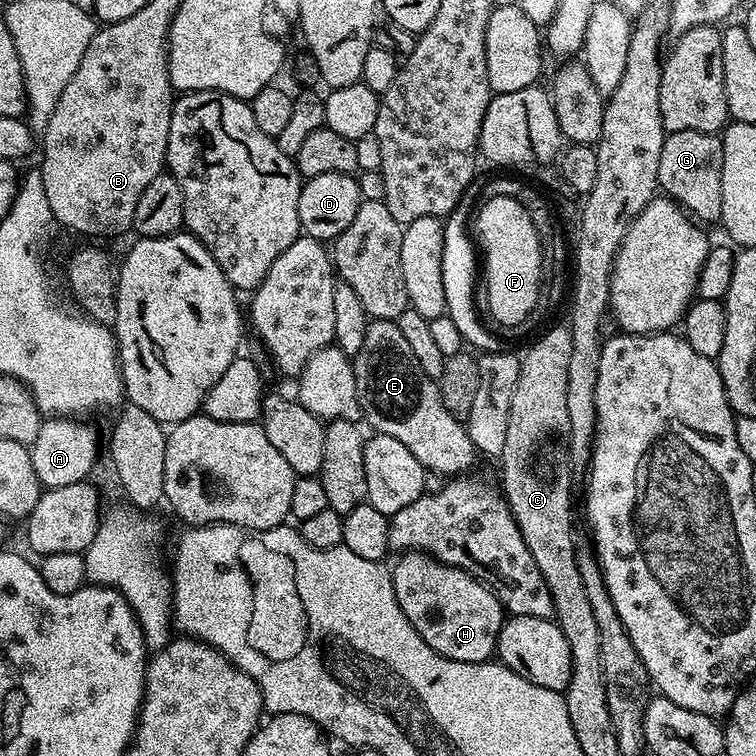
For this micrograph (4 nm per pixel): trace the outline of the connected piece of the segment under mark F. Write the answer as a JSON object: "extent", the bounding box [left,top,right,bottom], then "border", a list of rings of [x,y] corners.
{"extent":[475,196,544,328],"border":[[[489,196],[483,201],[480,213],[475,213],[476,232],[480,235],[479,247],[482,250],[482,282],[488,291],[488,312],[504,328],[516,328],[532,311],[536,304],[541,303],[540,289],[542,287],[542,273],[540,267],[544,261],[544,254],[540,251],[540,239],[534,222],[530,222],[530,214],[515,200],[509,196]]]}

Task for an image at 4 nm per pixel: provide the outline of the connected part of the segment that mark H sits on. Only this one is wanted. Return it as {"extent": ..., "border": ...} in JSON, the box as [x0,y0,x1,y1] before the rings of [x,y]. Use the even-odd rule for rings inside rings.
{"extent":[391,552,506,664],"border":[[[405,552],[395,559],[396,564],[391,565],[394,598],[398,598],[402,614],[406,614],[406,618],[410,618],[410,626],[414,626],[418,634],[422,634],[426,646],[430,646],[430,650],[434,650],[439,656],[445,656],[454,662],[483,664],[491,661],[496,651],[496,639],[506,619],[504,607],[491,588],[475,580],[468,572],[435,560],[424,552]]]}

